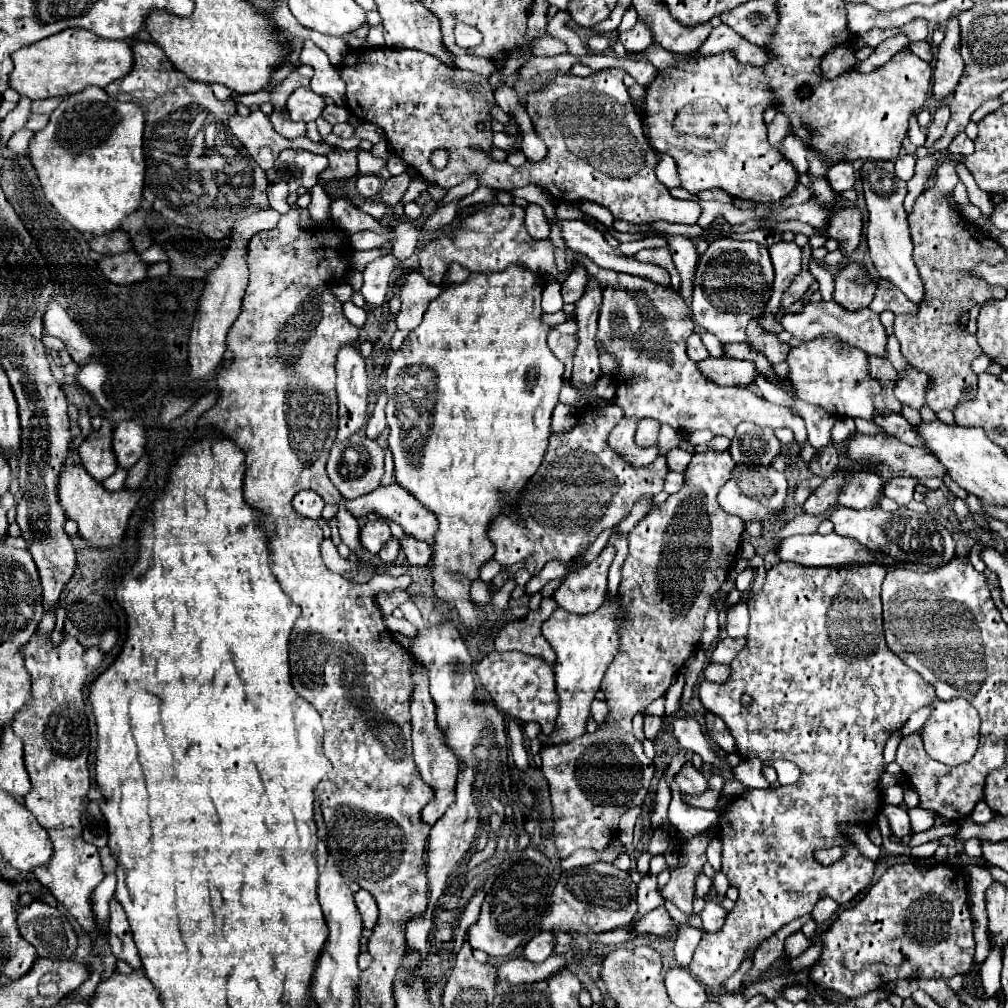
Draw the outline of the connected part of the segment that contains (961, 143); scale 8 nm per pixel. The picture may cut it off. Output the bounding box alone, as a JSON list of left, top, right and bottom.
[949,133,975,155]

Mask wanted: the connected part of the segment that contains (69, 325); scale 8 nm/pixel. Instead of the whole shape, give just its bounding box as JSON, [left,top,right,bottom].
[45,301,93,365]

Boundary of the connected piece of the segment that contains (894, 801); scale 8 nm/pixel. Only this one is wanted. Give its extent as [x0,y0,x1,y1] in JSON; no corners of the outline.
[885,785,903,805]

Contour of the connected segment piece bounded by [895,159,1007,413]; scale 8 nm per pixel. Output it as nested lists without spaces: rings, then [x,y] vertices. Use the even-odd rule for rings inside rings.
[[[943,159],[935,173],[937,173],[937,185],[933,189],[929,189],[927,193],[921,193],[913,205],[913,211],[909,213],[909,227],[911,227],[911,239],[915,243],[915,251],[913,251],[913,259],[915,265],[919,269],[919,275],[923,279],[925,285],[925,299],[919,305],[919,315],[899,315],[895,317],[895,335],[901,343],[901,353],[905,355],[905,359],[909,361],[911,367],[915,367],[917,371],[925,371],[929,375],[929,391],[927,391],[927,405],[937,413],[941,409],[947,411],[955,411],[955,407],[967,399],[975,399],[975,387],[977,387],[977,375],[971,369],[971,361],[975,357],[981,355],[979,343],[975,339],[975,335],[971,335],[967,329],[961,327],[961,315],[969,313],[973,307],[983,307],[989,299],[999,299],[1005,297],[1007,291],[1003,291],[1001,287],[991,287],[987,283],[983,283],[981,279],[971,277],[971,267],[979,265],[981,261],[987,261],[991,265],[1001,263],[1003,259],[1007,259],[1007,251],[993,239],[989,239],[975,223],[963,219],[959,213],[955,213],[949,203],[947,203],[947,193],[953,191],[953,187],[957,185],[959,177],[955,171],[957,163]]]

